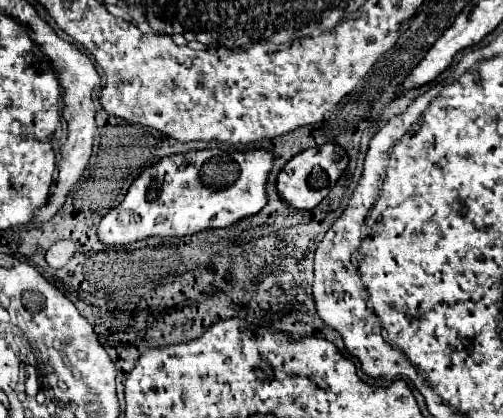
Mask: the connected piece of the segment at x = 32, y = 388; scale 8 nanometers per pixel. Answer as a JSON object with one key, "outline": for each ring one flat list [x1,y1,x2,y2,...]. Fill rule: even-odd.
{"outline":[[26,363,25,370,28,372,27,379,25,380,25,394,34,397,40,390,36,366]]}

